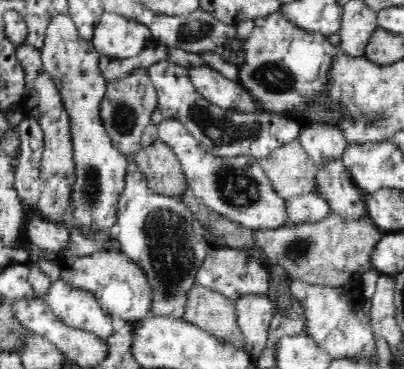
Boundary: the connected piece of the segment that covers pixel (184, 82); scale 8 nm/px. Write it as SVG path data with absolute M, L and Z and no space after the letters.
M158 60L146 68L147 75L156 88L157 104L152 114L152 123L161 124L166 120L177 120L197 140L205 151L214 156L249 156L253 159L264 158L276 148L300 138L304 125L299 119L277 111L267 111L249 115L227 112L207 100L192 83L192 78L183 69Z

